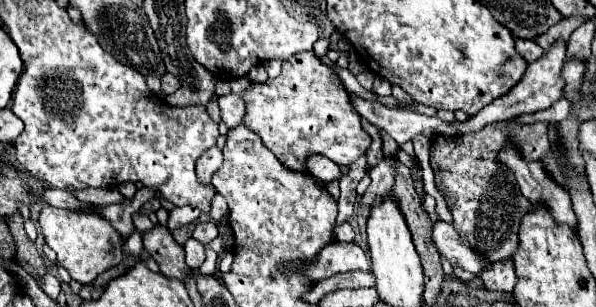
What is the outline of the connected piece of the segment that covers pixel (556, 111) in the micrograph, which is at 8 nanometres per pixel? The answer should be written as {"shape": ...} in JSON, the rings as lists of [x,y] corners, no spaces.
{"shape":[[[561,98],[551,107],[538,111],[537,113],[520,115],[515,118],[515,121],[519,124],[535,123],[539,121],[555,123],[566,119],[570,108],[571,105],[569,102],[566,99]]]}

